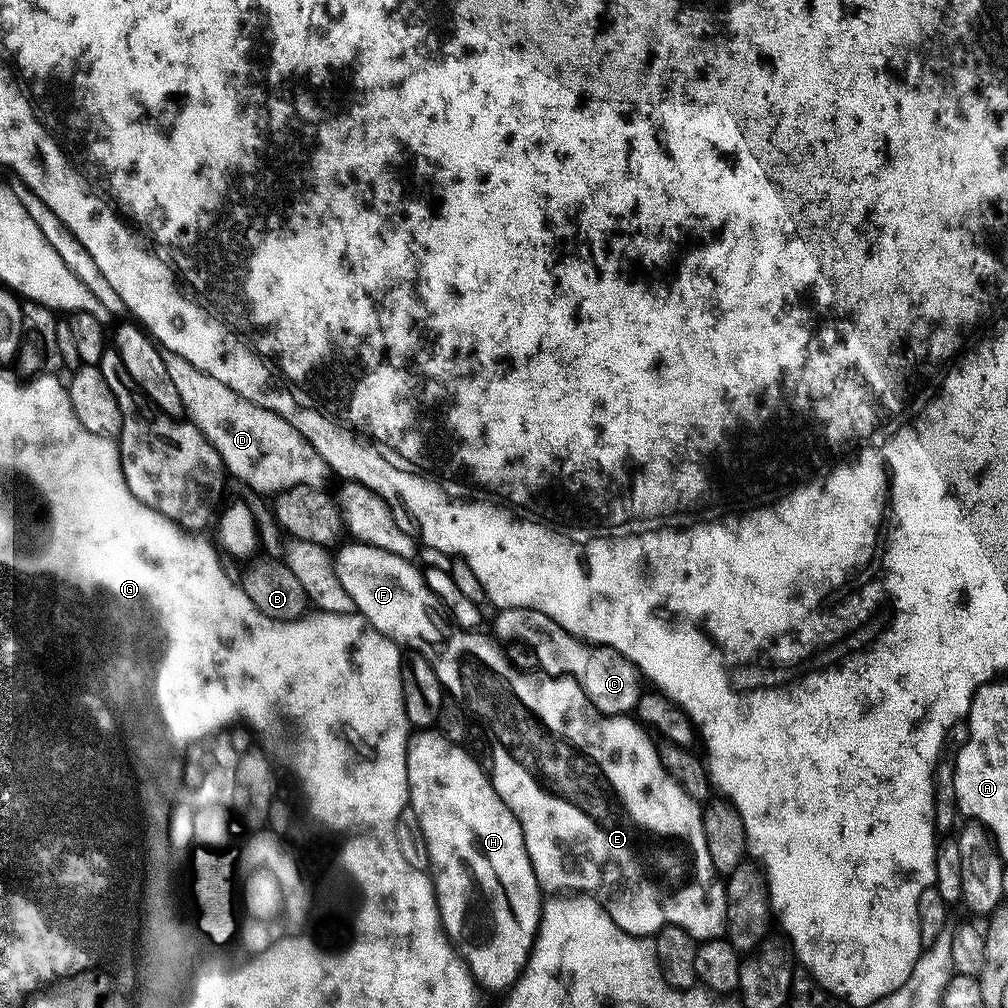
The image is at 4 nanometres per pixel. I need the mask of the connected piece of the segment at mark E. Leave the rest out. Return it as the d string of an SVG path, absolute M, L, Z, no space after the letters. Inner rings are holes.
M465 635L459 651L468 657L462 660L462 689L463 699L467 707L488 727L488 732L493 736L492 740L492 764L496 768L513 768L516 771L516 785L512 788L512 780L508 776L492 776L492 784L496 787L496 793L502 798L502 802L508 804L508 809L518 818L522 826L522 834L526 842L528 857L532 863L532 869L536 875L541 889L556 894L561 890L571 890L576 894L587 894L595 896L600 902L601 908L606 909L610 918L623 932L641 938L651 937L668 924L678 926L686 930L697 940L714 940L723 937L728 922L728 893L725 885L720 884L718 873L710 856L710 846L706 846L706 830L704 829L704 813L701 801L694 799L686 792L671 774L669 774L660 761L660 749L657 741L646 731L645 725L637 722L631 715L621 714L619 716L608 716L600 712L592 704L591 698L582 690L582 686L571 676L551 676L539 674L535 676L532 672L519 672L510 661L504 657L504 652L499 643L491 635L476 636ZM564 740L573 744L580 752L568 752L564 756Z

